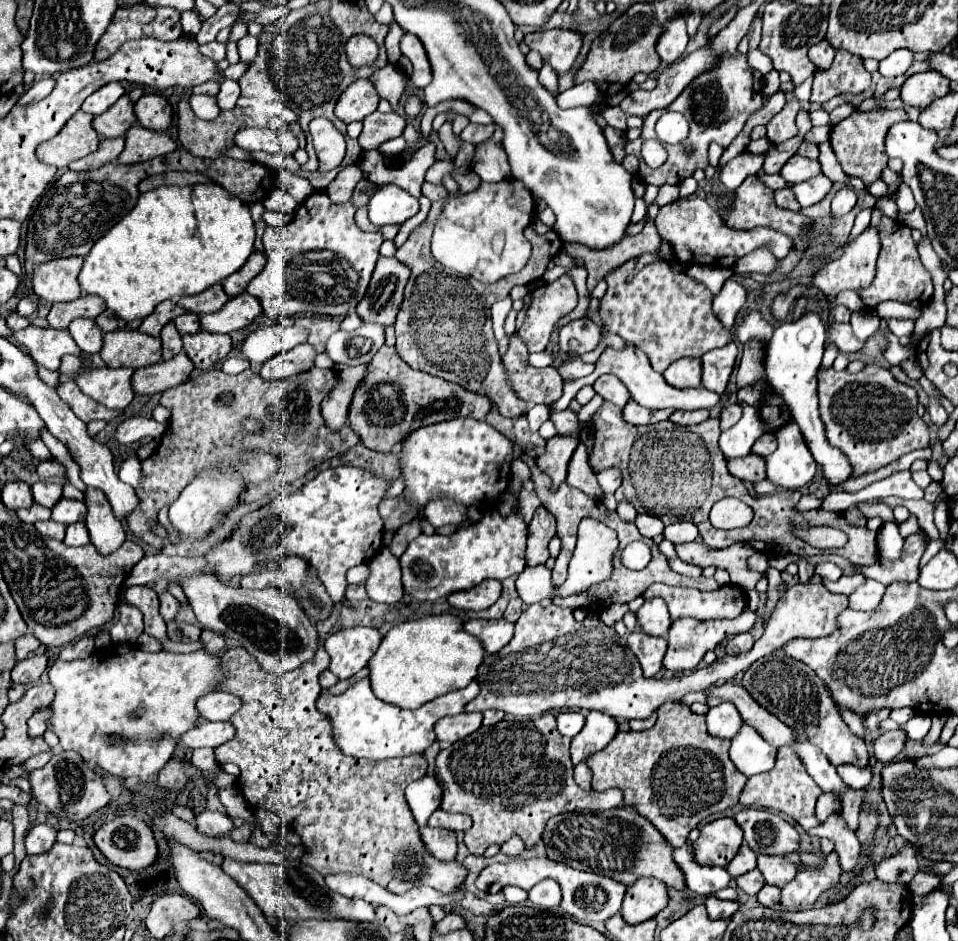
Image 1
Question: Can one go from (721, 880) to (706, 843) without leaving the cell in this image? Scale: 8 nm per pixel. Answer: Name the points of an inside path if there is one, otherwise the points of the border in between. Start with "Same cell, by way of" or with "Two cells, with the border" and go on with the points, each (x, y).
Two cells, with the border (700, 830), (700, 837), (692, 844), (695, 860), (703, 866), (726, 868)

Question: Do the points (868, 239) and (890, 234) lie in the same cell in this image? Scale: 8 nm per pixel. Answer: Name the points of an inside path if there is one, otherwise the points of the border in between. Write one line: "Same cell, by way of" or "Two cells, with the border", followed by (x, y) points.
Two cells, with the border (858, 293), (859, 290), (865, 289), (869, 284), (872, 284), (881, 251), (881, 239), (878, 230), (870, 226)

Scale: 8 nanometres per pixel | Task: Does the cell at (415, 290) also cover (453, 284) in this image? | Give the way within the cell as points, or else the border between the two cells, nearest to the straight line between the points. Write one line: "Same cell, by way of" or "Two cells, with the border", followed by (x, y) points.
Same cell, by way of (433, 293)

